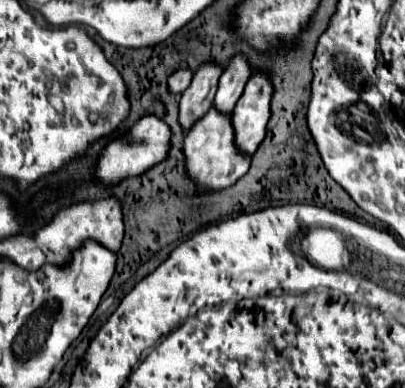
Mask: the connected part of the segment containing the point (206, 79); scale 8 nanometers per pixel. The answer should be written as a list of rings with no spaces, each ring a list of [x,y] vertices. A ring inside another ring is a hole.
[[[215,63],[201,65],[201,69],[193,75],[191,85],[181,93],[179,123],[185,133],[191,129],[195,121],[199,121],[211,109],[219,73],[223,73],[223,69]]]

